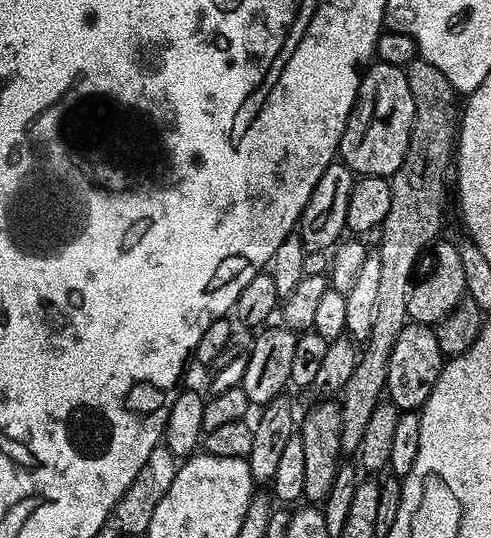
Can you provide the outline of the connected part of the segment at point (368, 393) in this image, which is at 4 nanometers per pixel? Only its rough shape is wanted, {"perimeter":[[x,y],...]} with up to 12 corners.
{"perimeter":[[421,57],[389,176],[371,335],[340,392],[343,452],[383,402],[414,266],[443,234],[460,96]]}

